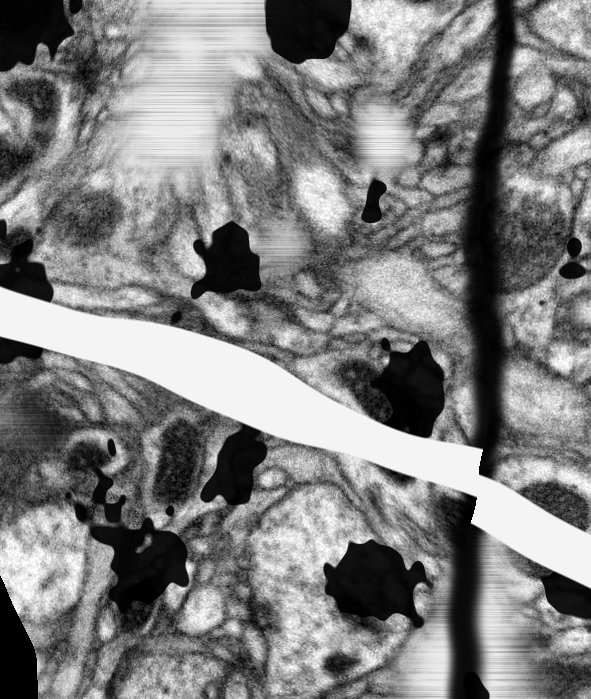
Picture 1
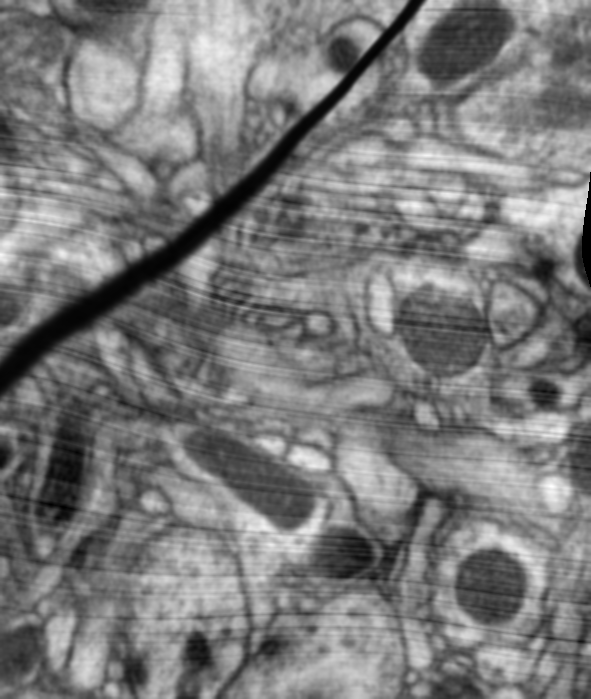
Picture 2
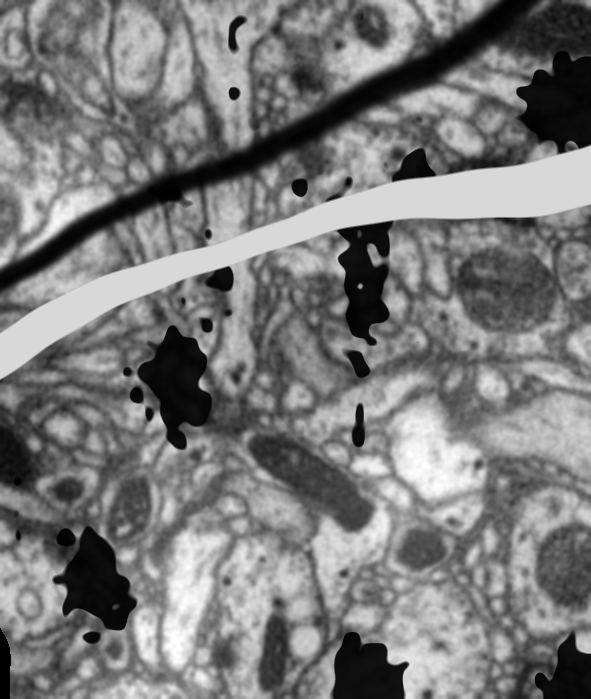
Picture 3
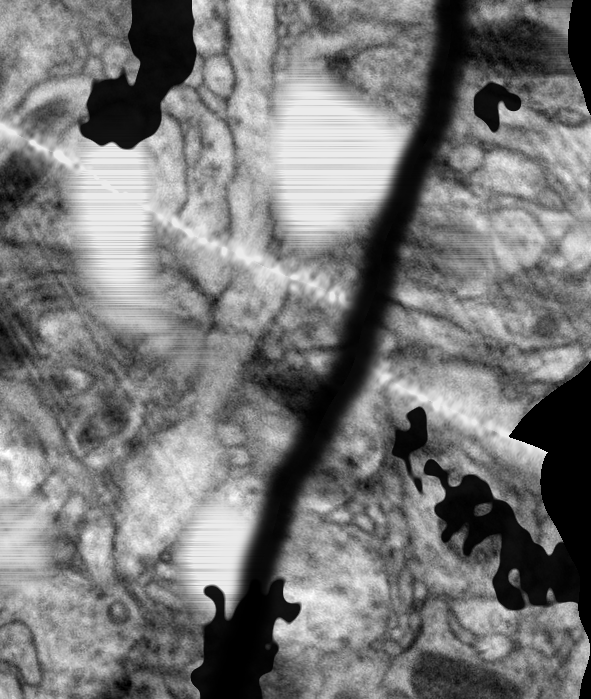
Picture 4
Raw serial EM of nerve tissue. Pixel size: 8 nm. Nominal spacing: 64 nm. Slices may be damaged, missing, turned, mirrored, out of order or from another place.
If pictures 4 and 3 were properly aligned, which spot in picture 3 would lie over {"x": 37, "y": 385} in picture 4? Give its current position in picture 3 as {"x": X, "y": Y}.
{"x": 57, "y": 492}

